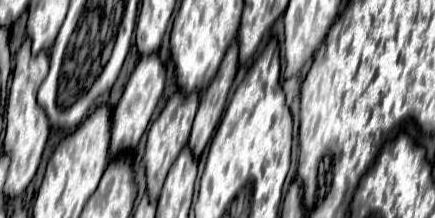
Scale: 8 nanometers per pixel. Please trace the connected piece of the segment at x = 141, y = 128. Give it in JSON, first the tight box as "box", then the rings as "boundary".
{"box":[111,53,165,157],"boundary":[[[153,53],[153,57],[141,57],[125,85],[125,91],[113,111],[113,131],[111,131],[111,157],[119,155],[119,153],[127,153],[133,151],[141,139],[141,135],[145,133],[145,129],[149,127],[153,109],[163,93],[165,87],[165,67],[159,61],[157,53]]]}

